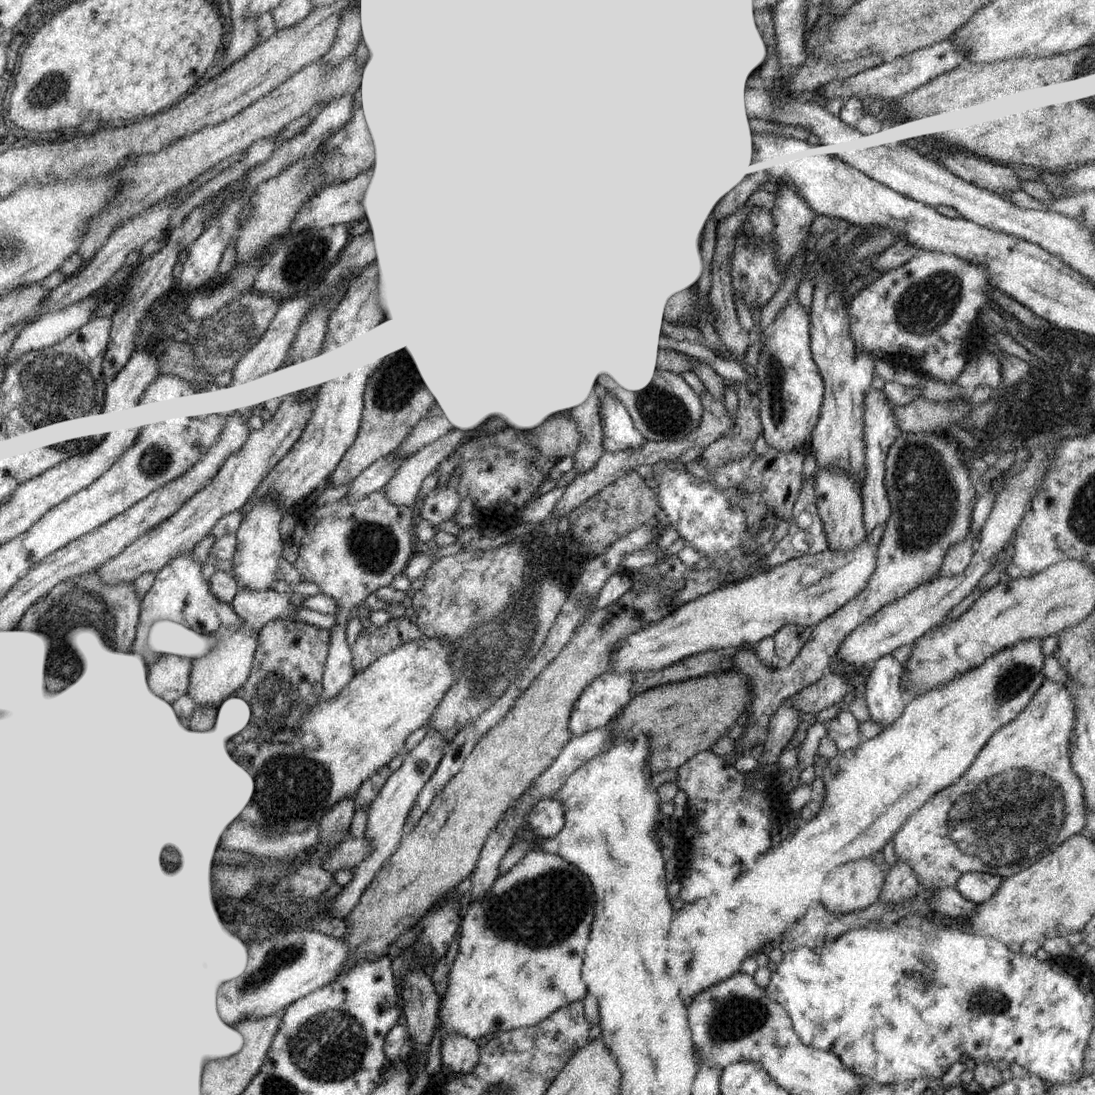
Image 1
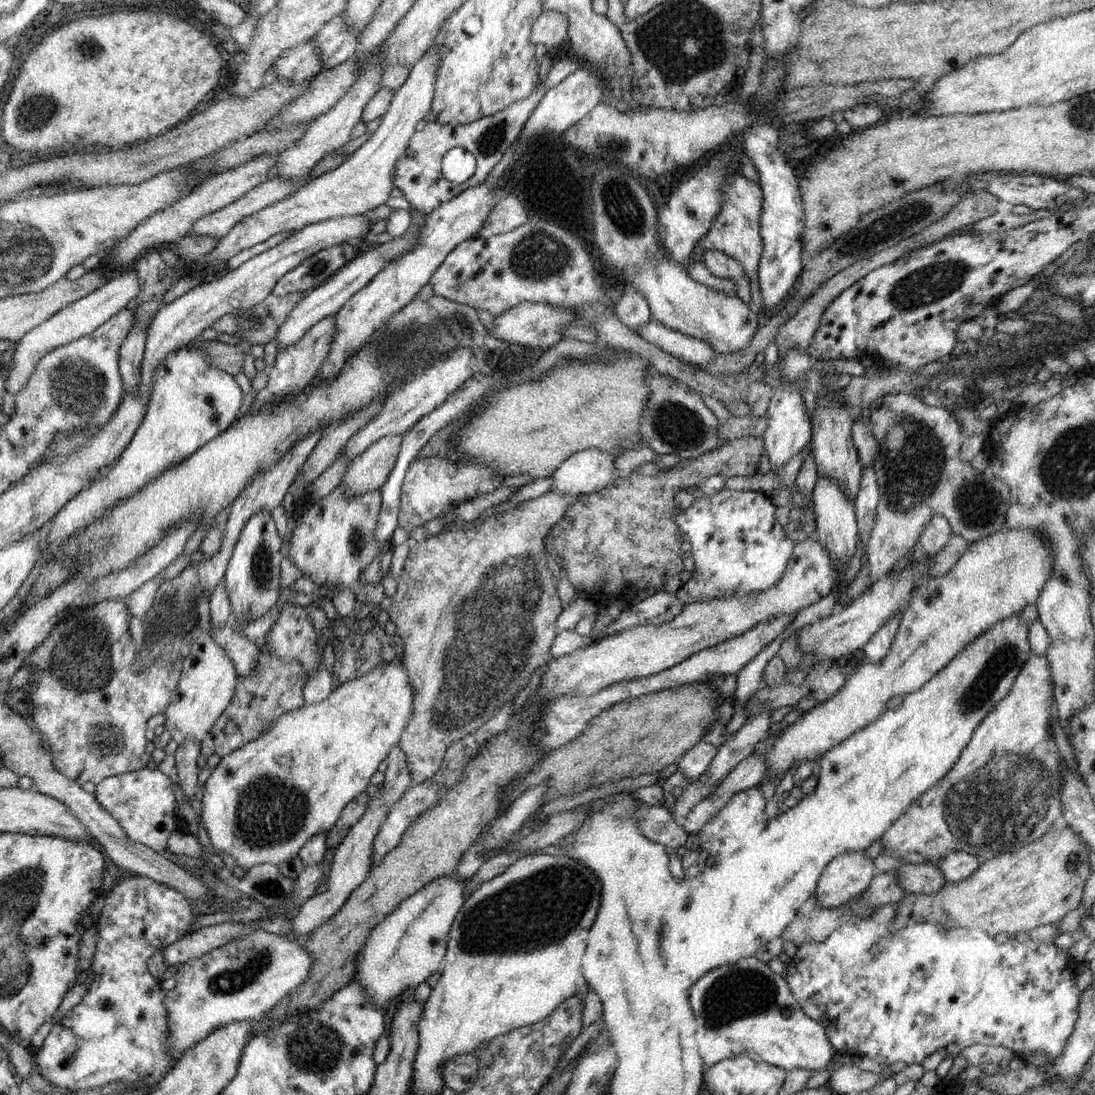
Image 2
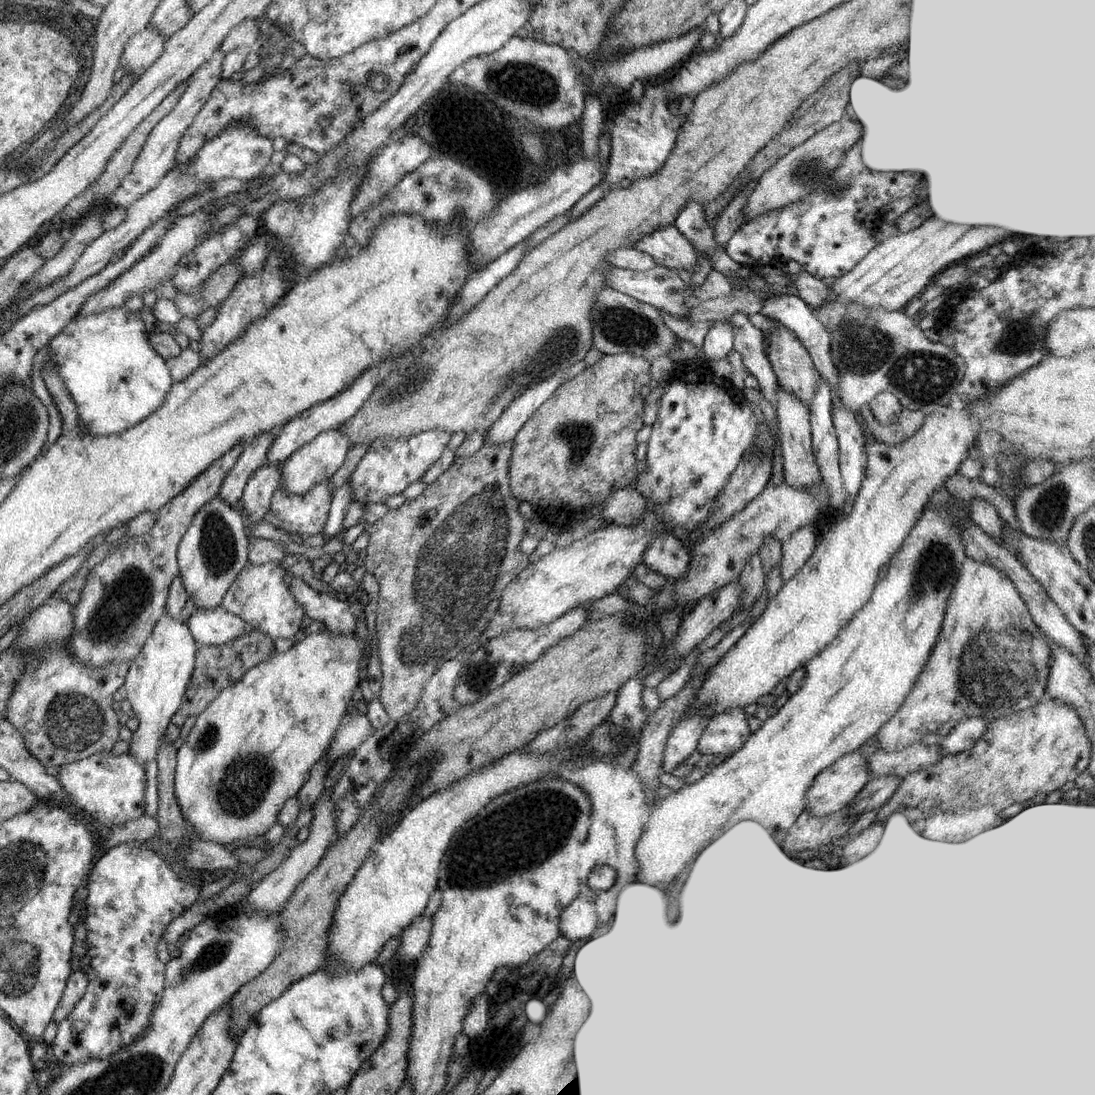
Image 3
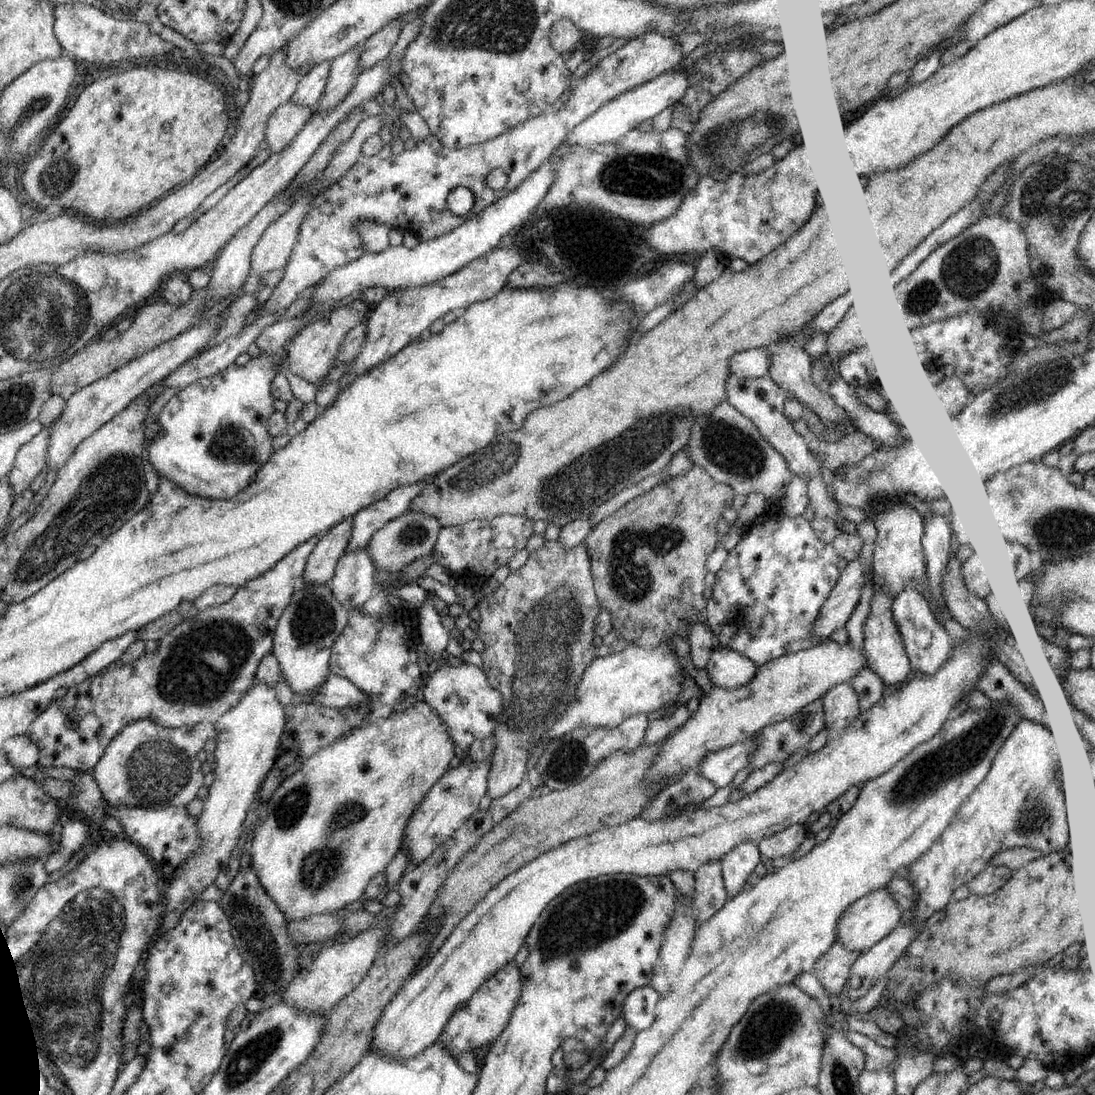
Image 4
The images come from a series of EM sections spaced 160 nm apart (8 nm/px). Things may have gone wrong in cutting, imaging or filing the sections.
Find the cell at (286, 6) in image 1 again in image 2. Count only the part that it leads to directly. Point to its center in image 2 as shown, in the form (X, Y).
(300, 65)

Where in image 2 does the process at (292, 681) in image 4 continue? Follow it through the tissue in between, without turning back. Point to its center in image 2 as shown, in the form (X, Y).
(253, 575)

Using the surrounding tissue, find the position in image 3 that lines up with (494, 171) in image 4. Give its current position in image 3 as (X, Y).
(375, 76)

